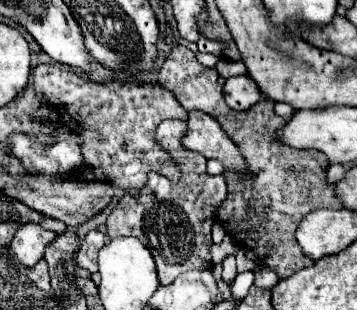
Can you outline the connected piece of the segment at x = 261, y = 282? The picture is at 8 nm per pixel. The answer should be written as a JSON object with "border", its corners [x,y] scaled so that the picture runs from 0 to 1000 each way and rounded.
{"border":[[[745,858],[720,861],[711,871],[711,916],[723,929],[762,929],[779,903],[784,897],[773,890],[773,877],[756,871],[756,865],[745,865]]]}

